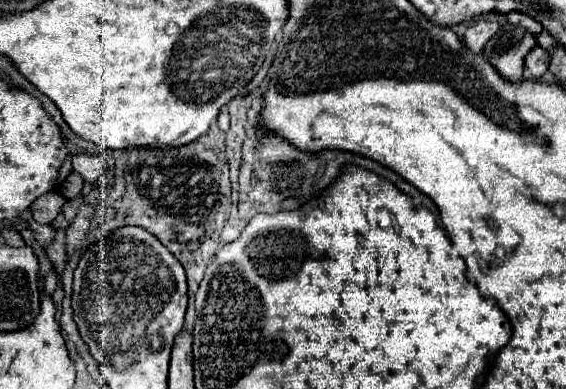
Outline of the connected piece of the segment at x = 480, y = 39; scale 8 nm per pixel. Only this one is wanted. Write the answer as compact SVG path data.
M476 21L476 25L468 27L464 33L464 45L470 49L470 53L480 53L490 37L494 37L500 29L498 21Z

